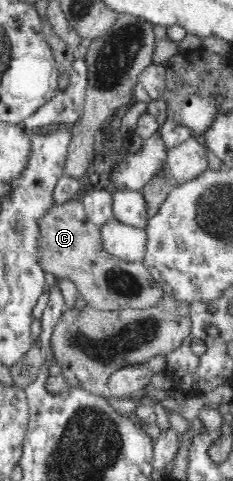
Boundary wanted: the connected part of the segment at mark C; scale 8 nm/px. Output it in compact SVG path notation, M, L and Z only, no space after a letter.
M77 199L47 208L37 220L37 227L37 265L41 271L54 274L57 279L71 280L89 306L104 311L147 309L165 295L162 286L150 275L143 262L126 262L106 252L100 228L88 220Z

